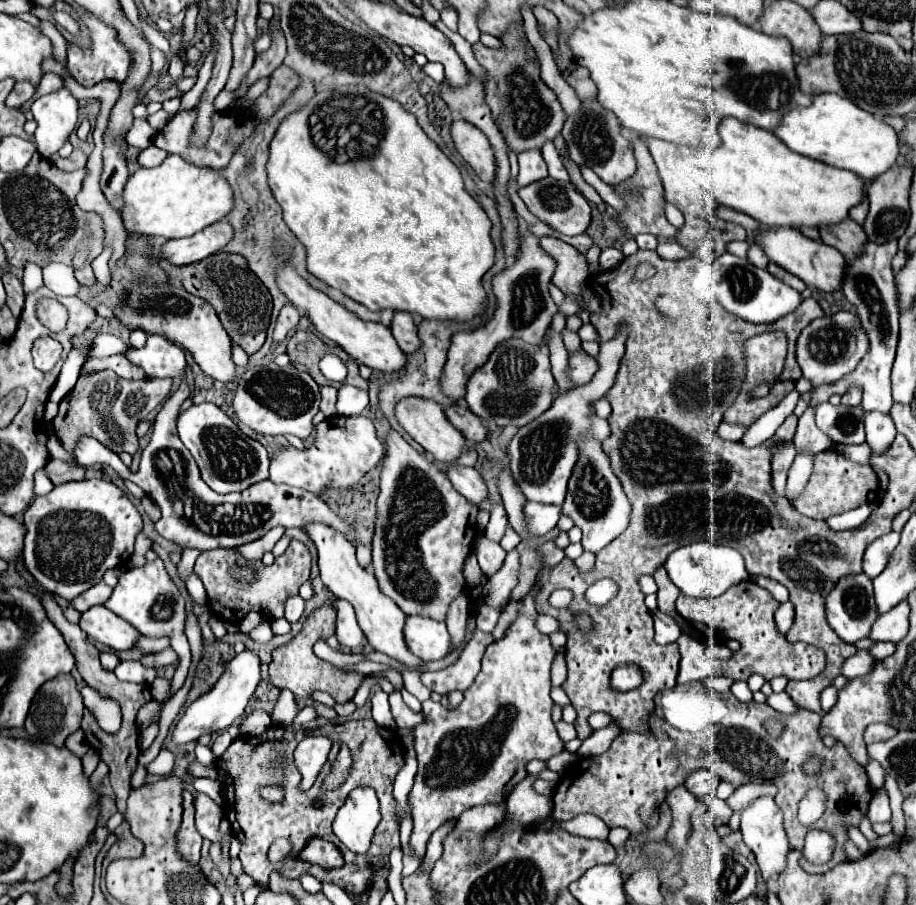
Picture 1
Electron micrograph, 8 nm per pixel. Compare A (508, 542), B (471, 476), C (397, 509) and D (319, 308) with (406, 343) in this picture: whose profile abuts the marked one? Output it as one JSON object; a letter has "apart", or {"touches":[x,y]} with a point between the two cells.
{"A":"apart","B":"apart","C":"apart","D":{"touches":[397,343]}}

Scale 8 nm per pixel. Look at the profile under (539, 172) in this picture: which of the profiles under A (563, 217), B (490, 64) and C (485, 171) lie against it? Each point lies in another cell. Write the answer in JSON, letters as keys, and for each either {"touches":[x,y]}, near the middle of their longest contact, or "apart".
{"A":{"touches":[533,182]},"B":{"touches":[527,149]},"C":"apart"}

